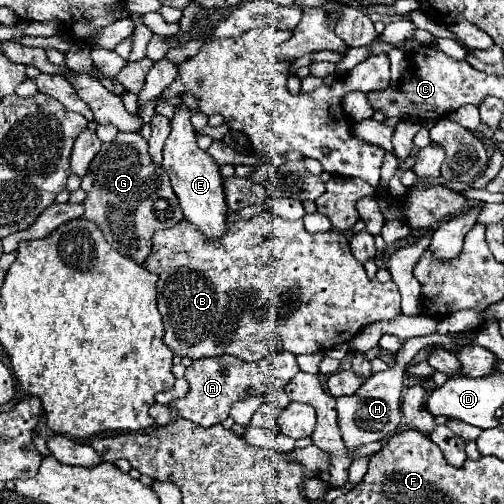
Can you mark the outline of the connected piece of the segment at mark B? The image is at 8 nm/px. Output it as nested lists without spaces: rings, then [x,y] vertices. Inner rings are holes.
[[[263,212],[259,216],[253,216],[249,220],[237,220],[233,224],[227,222],[227,232],[225,236],[211,244],[211,242],[205,242],[205,236],[193,226],[189,224],[187,220],[183,220],[181,224],[177,224],[175,228],[169,228],[169,230],[159,230],[155,232],[153,236],[153,248],[155,252],[151,250],[151,254],[147,256],[145,260],[145,268],[153,274],[159,276],[159,282],[157,282],[157,302],[159,302],[159,312],[163,316],[163,324],[165,324],[165,338],[163,342],[177,354],[177,356],[187,356],[187,358],[205,358],[205,356],[223,356],[223,354],[229,354],[229,356],[237,356],[245,362],[257,362],[261,358],[267,356],[267,336],[271,332],[279,332],[281,334],[281,340],[283,340],[283,348],[285,350],[305,350],[309,354],[313,352],[323,352],[323,350],[329,350],[333,346],[339,346],[339,344],[345,344],[353,338],[353,332],[359,332],[363,326],[371,324],[371,322],[379,322],[379,320],[395,320],[399,314],[401,314],[401,296],[399,296],[399,290],[393,282],[377,282],[377,280],[369,280],[365,270],[363,270],[363,264],[357,262],[351,254],[351,248],[349,248],[349,240],[345,238],[343,232],[337,232],[337,230],[329,230],[329,232],[323,232],[323,234],[309,234],[303,226],[303,220],[285,220],[273,212]],[[237,296],[241,300],[241,308],[229,308],[231,304],[231,298]]]

